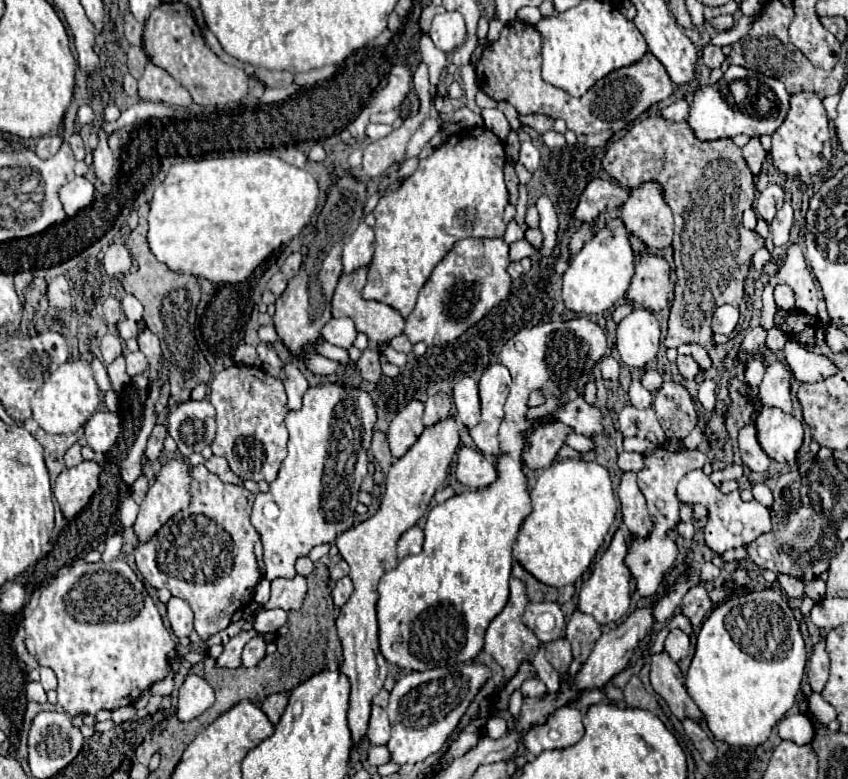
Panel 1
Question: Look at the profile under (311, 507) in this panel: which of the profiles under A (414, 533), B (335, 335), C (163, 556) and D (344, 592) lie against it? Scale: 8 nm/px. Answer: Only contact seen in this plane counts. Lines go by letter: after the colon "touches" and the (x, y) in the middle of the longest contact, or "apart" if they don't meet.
A: apart
B: apart
C: touches (250, 519)
D: apart

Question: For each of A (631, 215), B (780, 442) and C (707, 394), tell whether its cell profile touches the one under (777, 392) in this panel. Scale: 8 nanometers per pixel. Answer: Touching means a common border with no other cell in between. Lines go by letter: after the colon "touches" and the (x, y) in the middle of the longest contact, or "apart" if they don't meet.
A: apart
B: touches (775, 407)
C: apart

